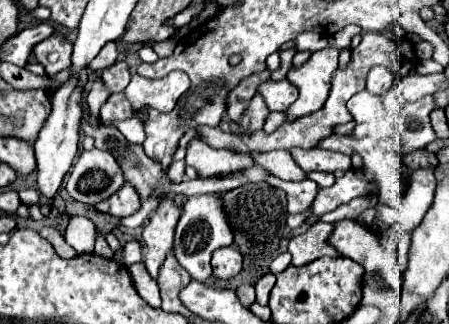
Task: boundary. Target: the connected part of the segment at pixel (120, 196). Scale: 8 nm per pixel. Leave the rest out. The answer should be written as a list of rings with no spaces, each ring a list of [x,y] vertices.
[[[125,183],[117,193],[113,193],[113,197],[107,197],[105,201],[95,205],[97,211],[103,211],[115,217],[129,217],[135,211],[139,211],[139,207],[141,207],[141,199],[137,197],[137,191],[129,183]]]

